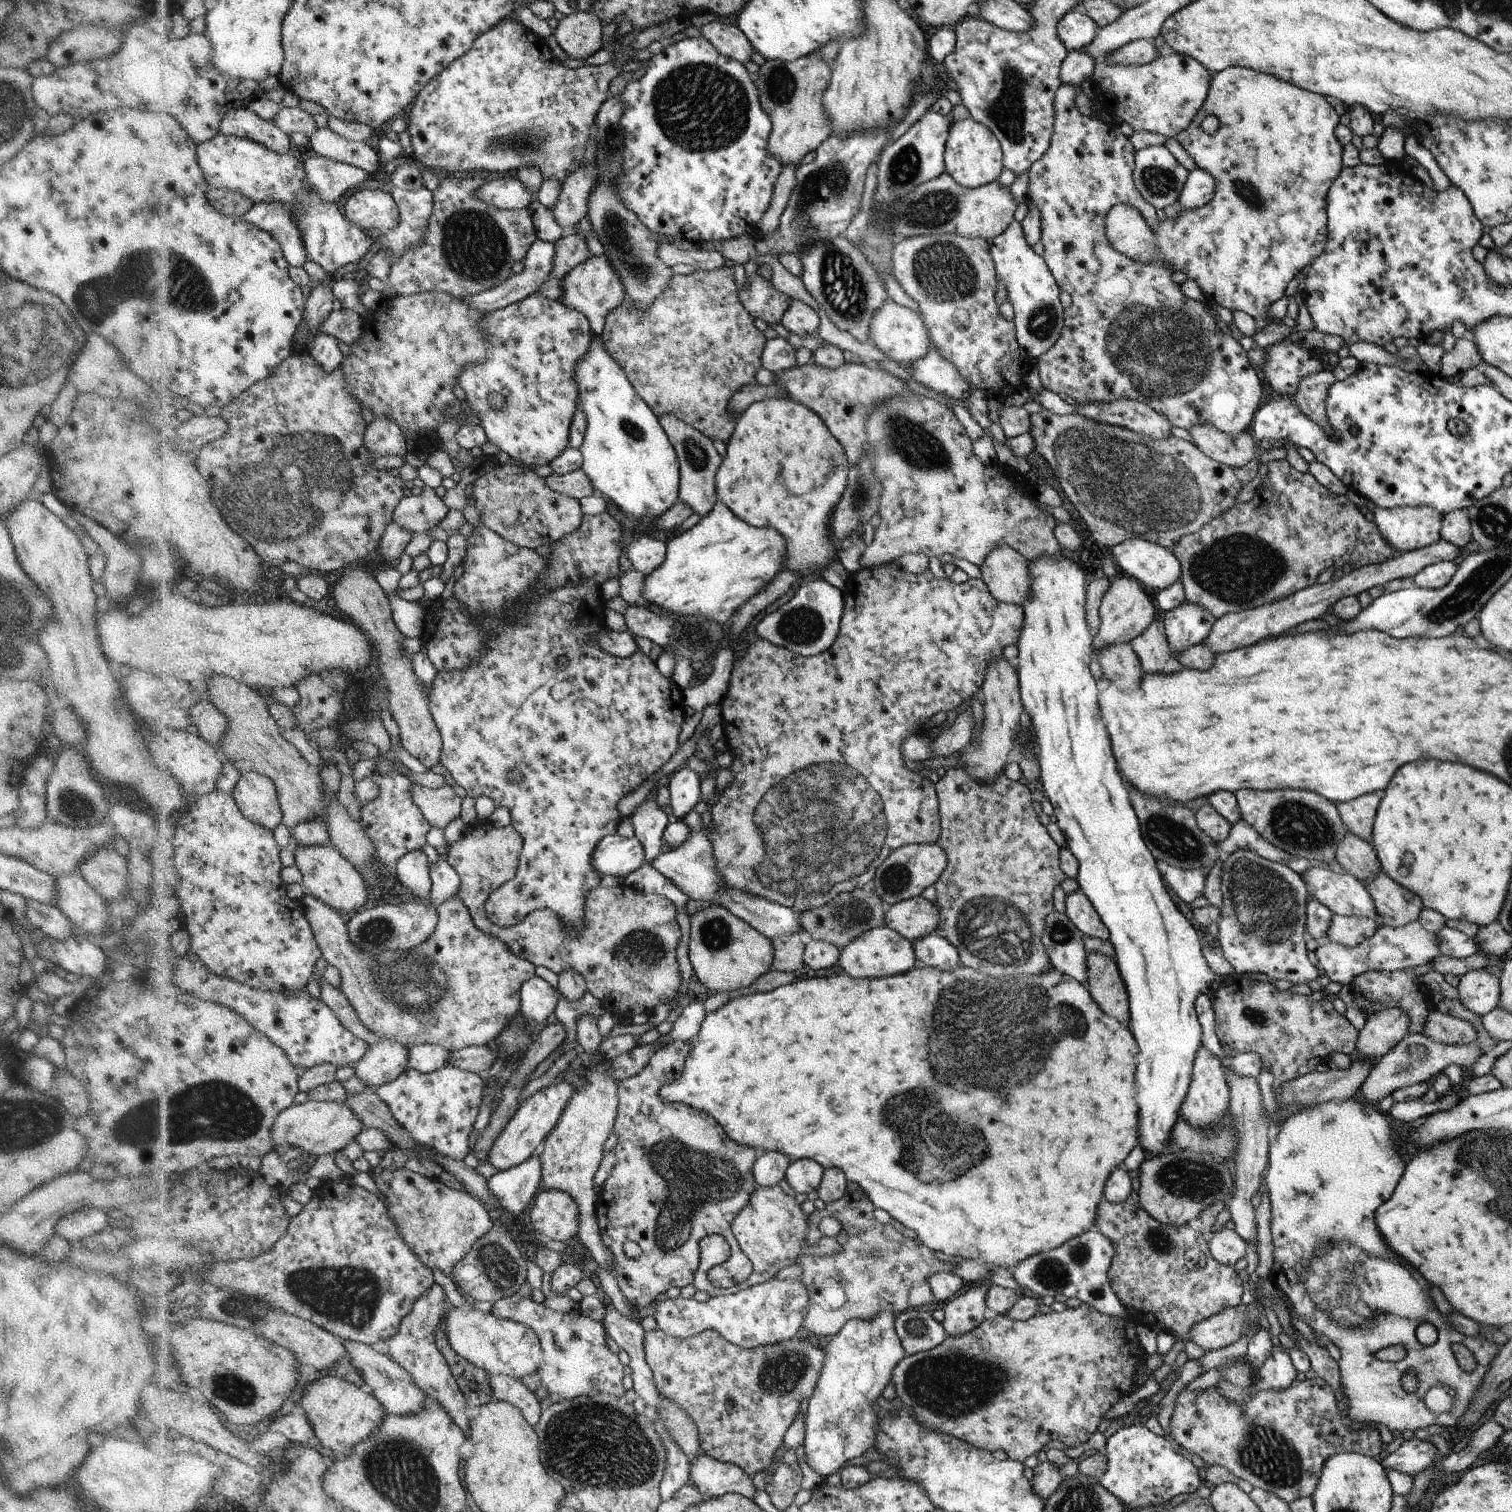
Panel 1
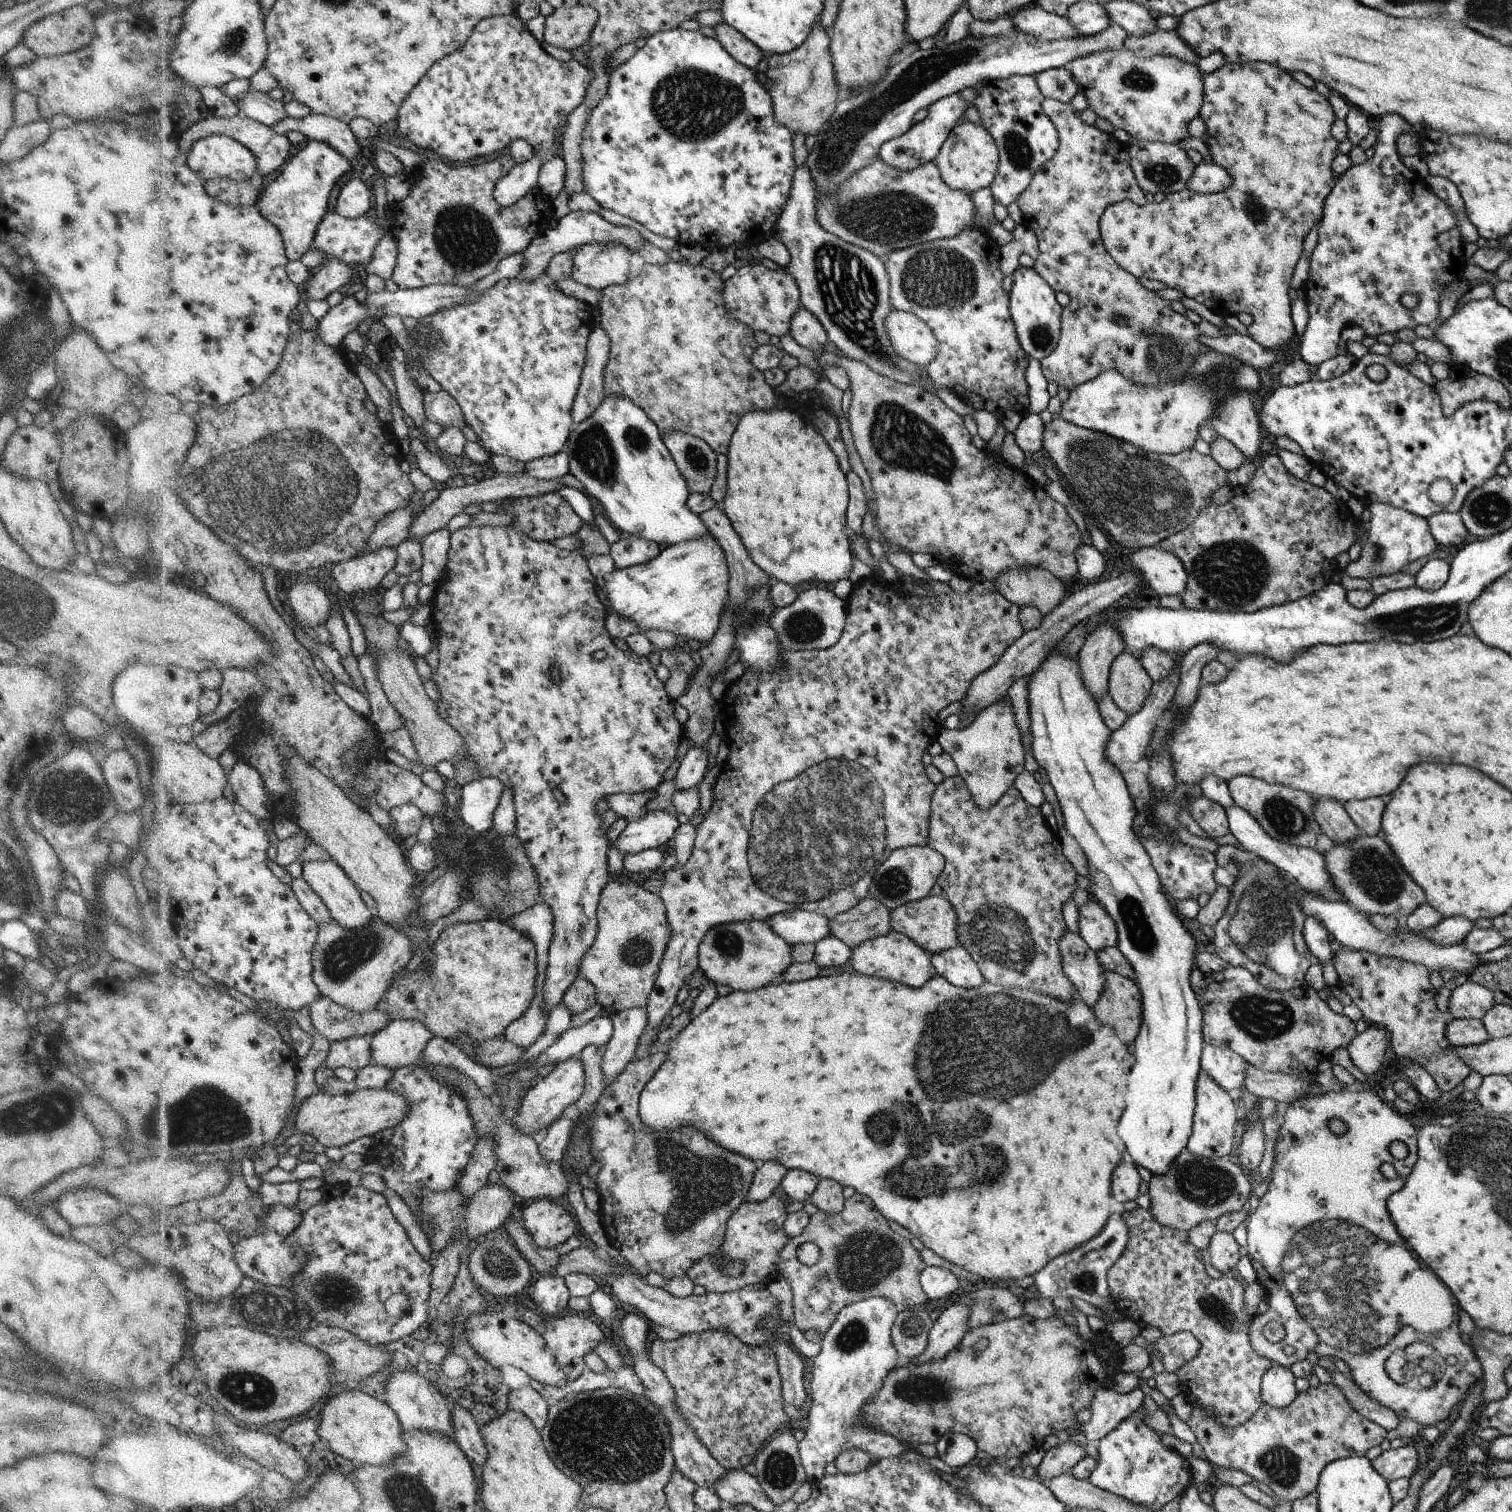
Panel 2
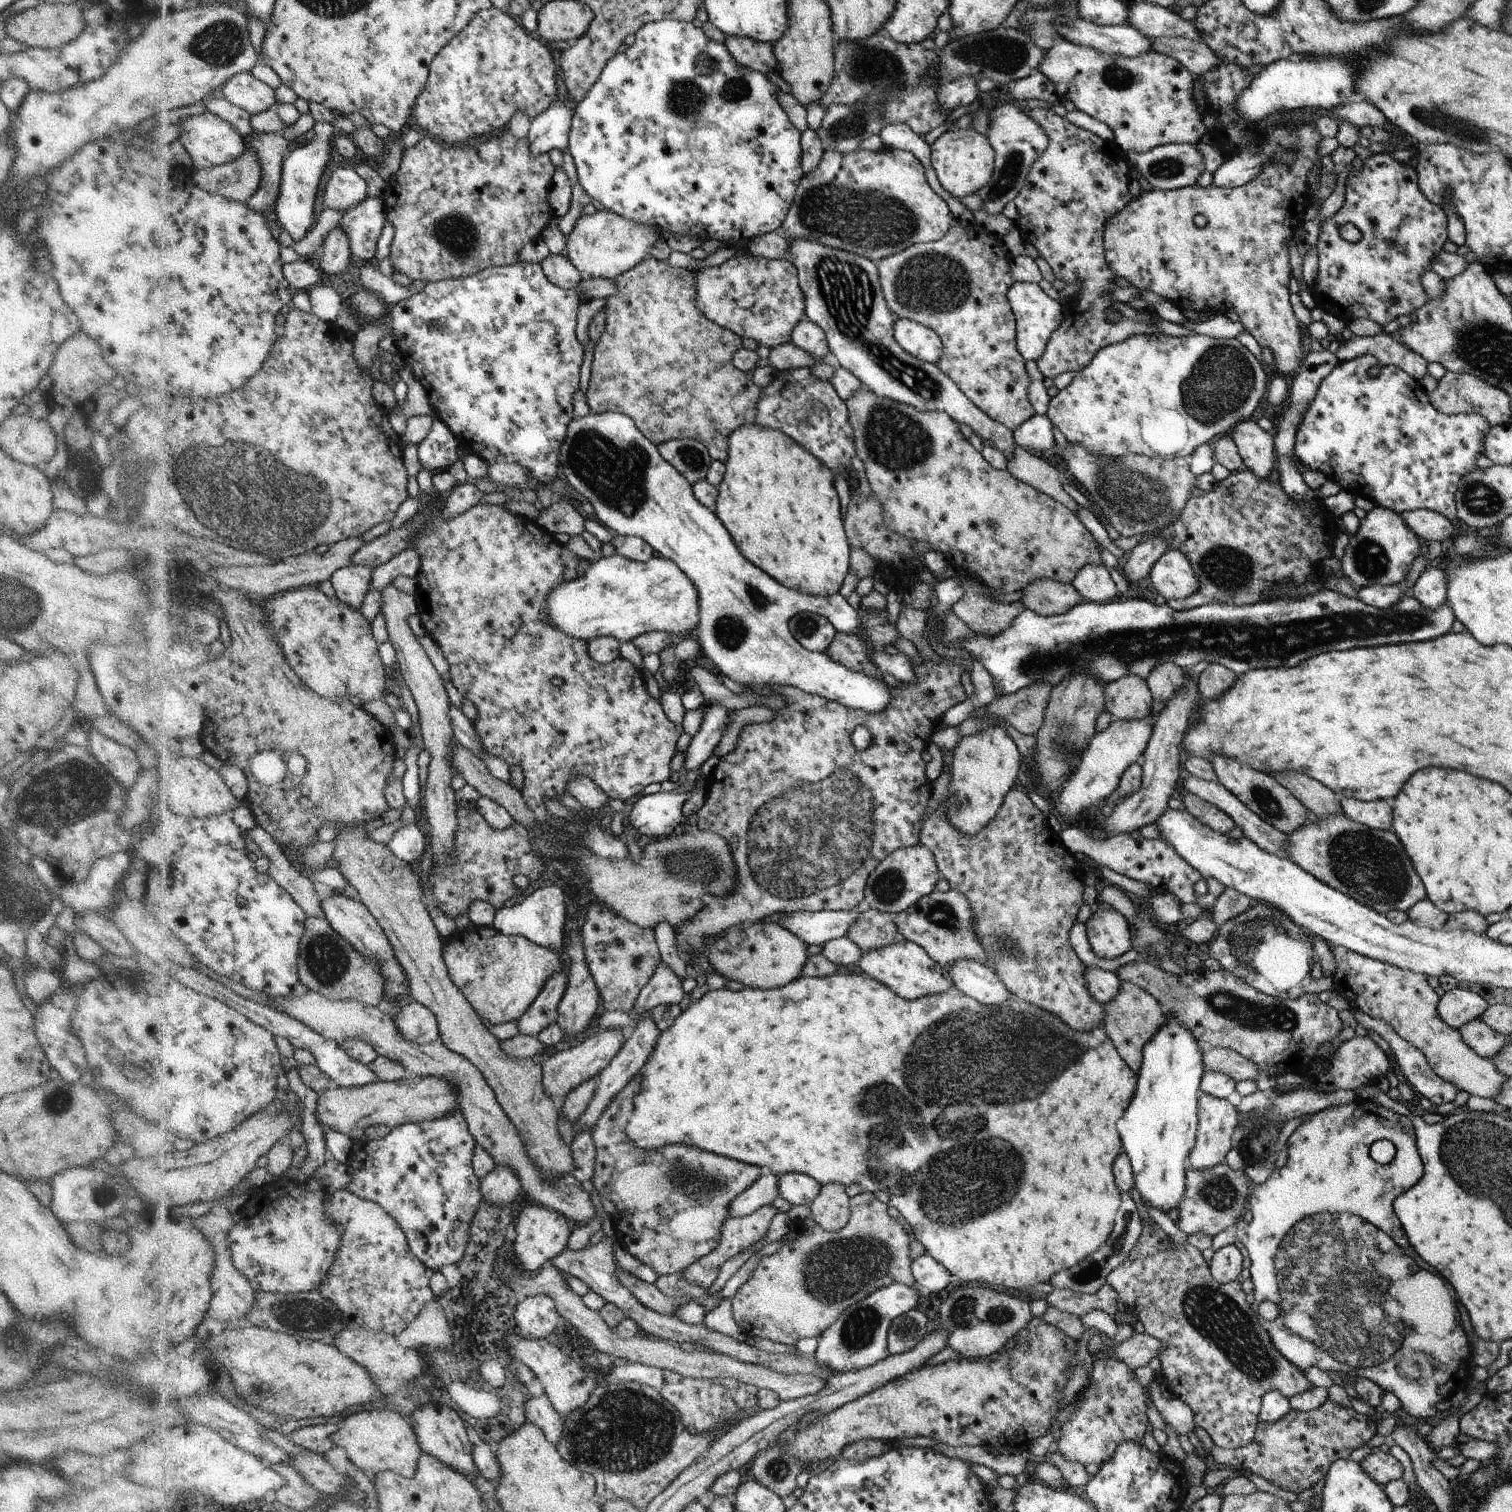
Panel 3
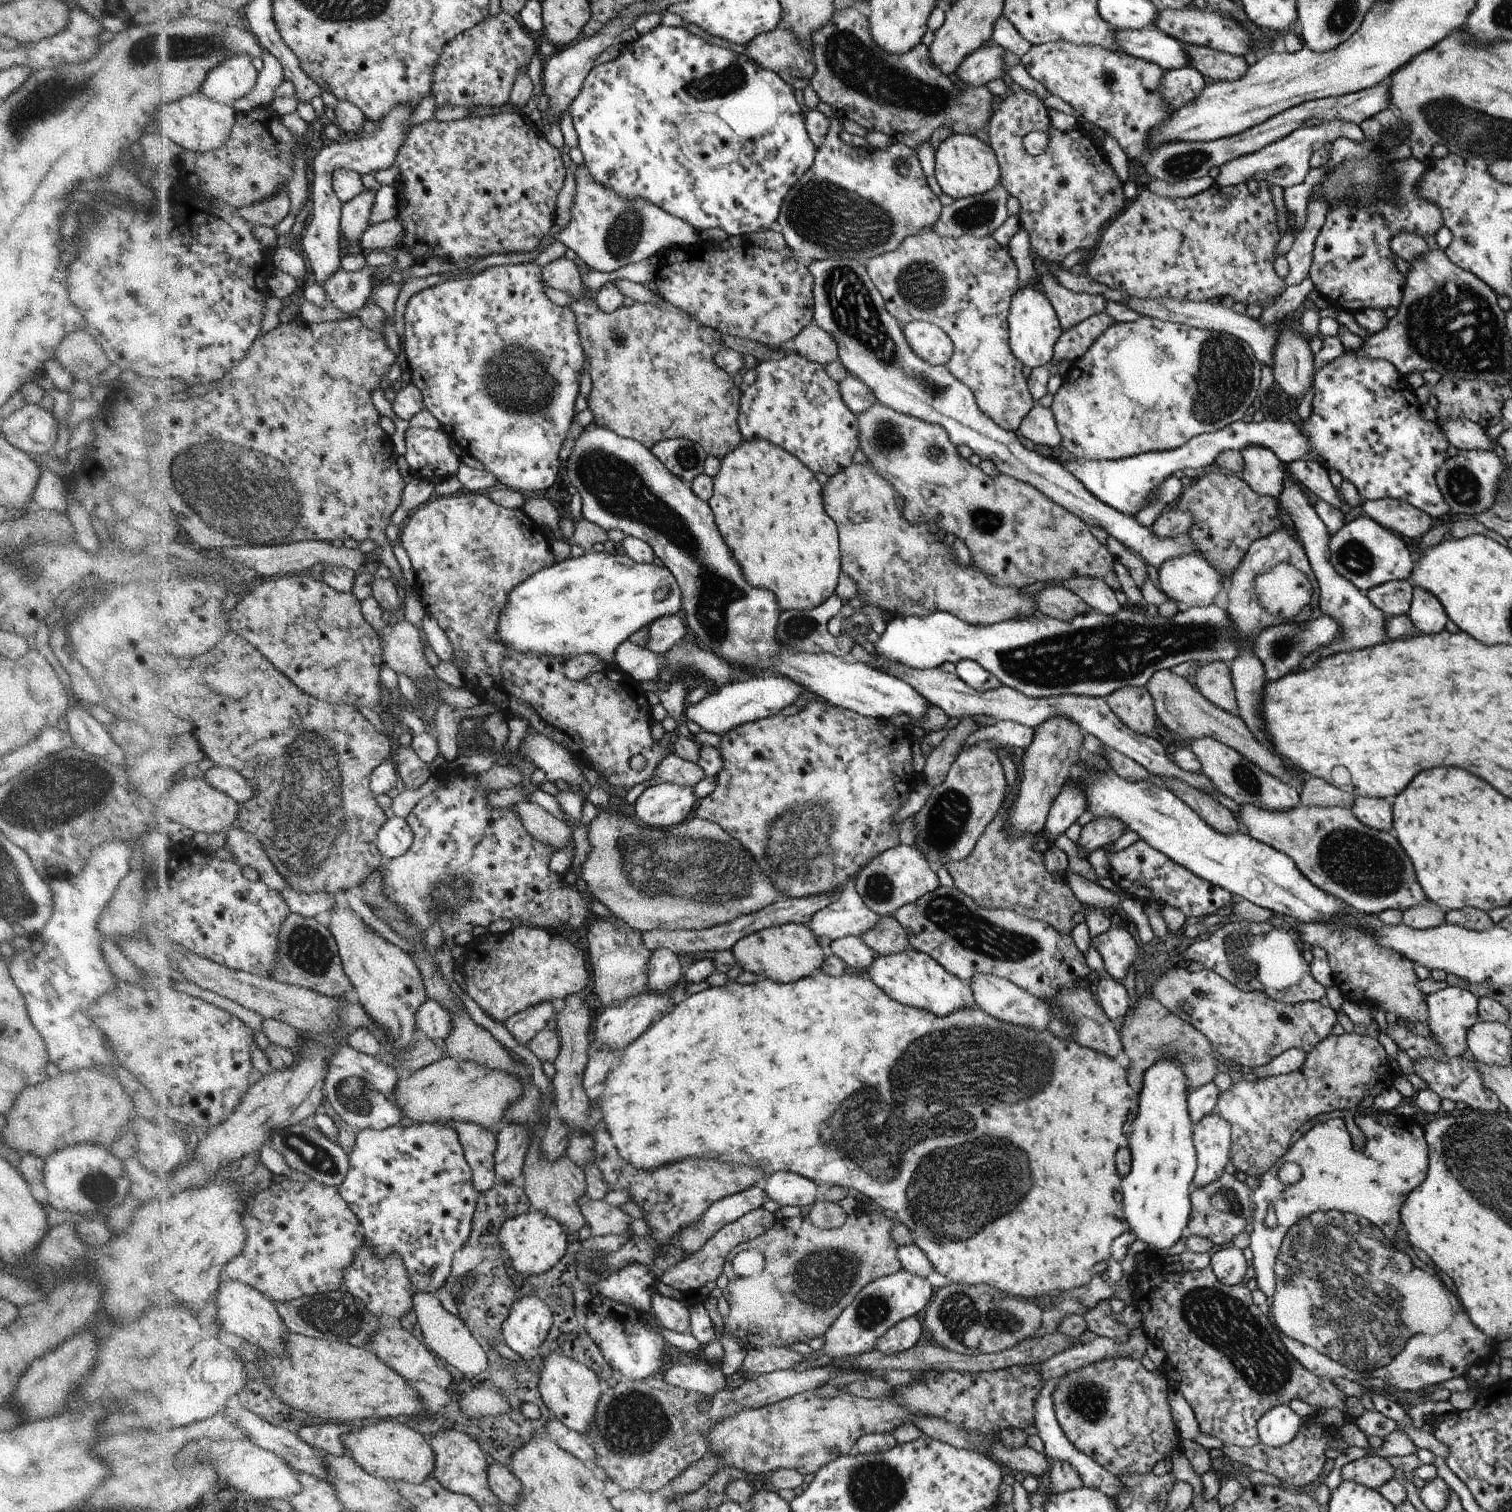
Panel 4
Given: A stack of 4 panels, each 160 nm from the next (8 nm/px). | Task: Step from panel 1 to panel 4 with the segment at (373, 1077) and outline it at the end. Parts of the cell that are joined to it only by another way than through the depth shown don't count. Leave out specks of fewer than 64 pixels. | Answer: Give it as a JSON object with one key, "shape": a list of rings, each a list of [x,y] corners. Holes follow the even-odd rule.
{"shape":[[[427,999],[421,1004],[420,1010],[416,1014],[416,1031],[422,1031],[429,1039],[445,1039],[451,1029],[450,1013],[445,1007],[440,1006],[439,1002]]]}

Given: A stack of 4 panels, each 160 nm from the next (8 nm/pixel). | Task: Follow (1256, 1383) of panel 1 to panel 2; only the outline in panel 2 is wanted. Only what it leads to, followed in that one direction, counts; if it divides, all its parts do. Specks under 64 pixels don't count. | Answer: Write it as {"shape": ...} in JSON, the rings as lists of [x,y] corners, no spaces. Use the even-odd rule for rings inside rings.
{"shape":[[[1273,1365],[1265,1372],[1261,1383],[1261,1397],[1264,1403],[1274,1408],[1284,1408],[1297,1397],[1294,1373],[1282,1365]]]}

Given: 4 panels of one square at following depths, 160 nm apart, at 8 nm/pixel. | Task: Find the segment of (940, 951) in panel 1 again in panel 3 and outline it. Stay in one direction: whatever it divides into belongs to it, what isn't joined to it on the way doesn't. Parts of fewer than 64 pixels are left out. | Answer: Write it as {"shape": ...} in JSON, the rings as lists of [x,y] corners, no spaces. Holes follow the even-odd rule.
{"shape":[[[958,960],[948,970],[950,978],[954,980],[954,987],[980,1004],[1000,1006],[1012,996],[994,970],[976,960]]]}

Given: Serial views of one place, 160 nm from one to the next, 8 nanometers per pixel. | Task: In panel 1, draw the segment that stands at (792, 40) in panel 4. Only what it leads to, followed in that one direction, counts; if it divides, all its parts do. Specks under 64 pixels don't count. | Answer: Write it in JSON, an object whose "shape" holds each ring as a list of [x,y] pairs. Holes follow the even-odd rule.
{"shape":[[[716,19],[699,28],[701,36],[710,41],[718,52],[731,59],[741,61],[744,64],[751,60],[750,55],[754,52],[753,45],[748,37],[739,29],[724,20]]]}

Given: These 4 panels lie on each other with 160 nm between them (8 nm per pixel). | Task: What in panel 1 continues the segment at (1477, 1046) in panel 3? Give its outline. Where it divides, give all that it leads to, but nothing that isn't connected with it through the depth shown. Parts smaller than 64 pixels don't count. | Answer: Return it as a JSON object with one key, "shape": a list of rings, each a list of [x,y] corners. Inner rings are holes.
{"shape":[[[1436,1009],[1427,1016],[1420,1033],[1443,1045],[1474,1043],[1478,1036],[1472,1023]]]}

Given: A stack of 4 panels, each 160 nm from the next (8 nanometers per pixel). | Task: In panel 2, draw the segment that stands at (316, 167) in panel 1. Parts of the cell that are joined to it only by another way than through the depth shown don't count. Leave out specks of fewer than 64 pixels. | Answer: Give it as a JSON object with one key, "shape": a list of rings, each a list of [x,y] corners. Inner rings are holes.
{"shape":[[[312,141],[294,156],[281,172],[281,175],[265,188],[265,192],[258,201],[257,206],[262,211],[262,214],[267,216],[284,235],[284,246],[286,246],[292,261],[302,261],[314,246],[320,223],[329,213],[330,198],[332,198],[338,182],[350,170],[354,170],[352,160],[346,158],[338,149],[320,141]]]}

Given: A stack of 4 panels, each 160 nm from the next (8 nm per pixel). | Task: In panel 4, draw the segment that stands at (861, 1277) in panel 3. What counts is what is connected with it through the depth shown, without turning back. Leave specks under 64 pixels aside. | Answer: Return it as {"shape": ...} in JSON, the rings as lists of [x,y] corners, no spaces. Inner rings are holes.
{"shape":[[[868,1205],[857,1207],[837,1229],[818,1228],[805,1214],[791,1217],[790,1220],[780,1219],[774,1228],[758,1238],[764,1240],[765,1260],[763,1271],[758,1276],[738,1276],[728,1260],[726,1276],[729,1281],[723,1296],[730,1305],[730,1312],[723,1322],[732,1333],[732,1340],[741,1341],[741,1346],[746,1348],[786,1347],[788,1344],[807,1343],[813,1338],[825,1336],[842,1311],[853,1303],[866,1286],[902,1270],[898,1244],[890,1236],[895,1222],[886,1218],[882,1213],[883,1207],[878,1206],[877,1210],[870,1212],[866,1210]]]}

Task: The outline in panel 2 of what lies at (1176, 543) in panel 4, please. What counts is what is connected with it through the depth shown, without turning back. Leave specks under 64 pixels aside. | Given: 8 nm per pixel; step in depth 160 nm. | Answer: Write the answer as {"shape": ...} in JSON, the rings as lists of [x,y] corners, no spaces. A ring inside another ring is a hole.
{"shape":[[[806,164],[798,167],[792,182],[792,192],[789,194],[788,203],[782,209],[774,230],[774,237],[790,251],[791,261],[785,270],[797,281],[801,291],[802,306],[819,318],[822,326],[826,329],[829,343],[838,346],[848,358],[863,362],[866,366],[874,369],[874,372],[890,377],[892,380],[923,386],[927,391],[933,393],[933,389],[922,382],[922,378],[928,375],[927,367],[912,364],[909,360],[901,357],[886,334],[885,320],[888,318],[889,312],[893,310],[888,270],[868,250],[862,250],[862,247],[848,243],[842,240],[842,237],[821,227],[817,221],[817,210],[815,209],[817,196],[815,182],[809,168]]]}

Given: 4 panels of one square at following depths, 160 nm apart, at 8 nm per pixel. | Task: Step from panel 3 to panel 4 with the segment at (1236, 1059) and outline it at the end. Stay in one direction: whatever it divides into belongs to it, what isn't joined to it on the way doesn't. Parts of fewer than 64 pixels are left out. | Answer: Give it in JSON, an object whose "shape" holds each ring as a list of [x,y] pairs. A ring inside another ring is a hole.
{"shape":[[[1147,994],[1140,997],[1136,1006],[1131,1006],[1119,1021],[1118,1032],[1121,1035],[1121,1043],[1124,1045],[1123,1056],[1131,1060],[1129,1083],[1136,1094],[1139,1094],[1144,1086],[1145,1072],[1162,1059],[1174,1059],[1181,1064],[1187,1076],[1189,1090],[1212,1083],[1218,1072],[1229,1068],[1212,1056],[1212,1053],[1216,1051],[1214,1044],[1204,1033],[1171,1013],[1161,1001],[1148,998]]]}

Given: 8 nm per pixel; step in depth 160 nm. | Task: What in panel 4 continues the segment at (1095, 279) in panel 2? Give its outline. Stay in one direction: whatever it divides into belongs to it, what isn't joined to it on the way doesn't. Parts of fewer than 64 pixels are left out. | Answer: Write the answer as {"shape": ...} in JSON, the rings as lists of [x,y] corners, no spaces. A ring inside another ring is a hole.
{"shape":[[[1024,89],[1003,96],[988,127],[989,145],[1000,162],[1001,183],[1020,202],[1017,213],[1020,228],[1029,234],[1033,251],[1054,263],[1062,262],[1070,252],[1082,250],[1080,267],[1085,267],[1090,248],[1094,248],[1100,238],[1102,226],[1124,208],[1122,182],[1116,170],[1106,162],[1103,146],[1092,134],[1088,136],[1076,130],[1076,126],[1067,131],[1054,128],[1043,100]],[[1032,131],[1049,131],[1048,148],[1037,156],[1028,154],[1022,145],[1022,138]]]}

